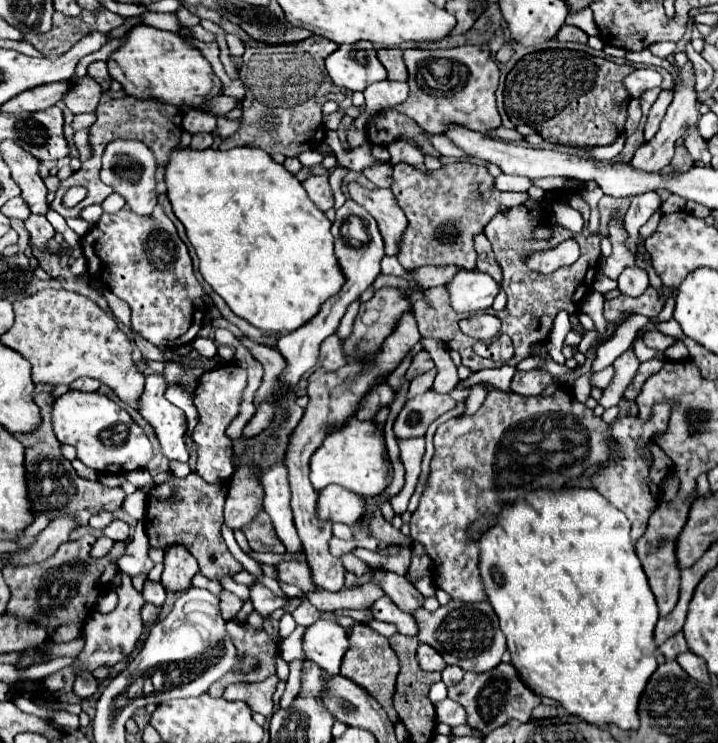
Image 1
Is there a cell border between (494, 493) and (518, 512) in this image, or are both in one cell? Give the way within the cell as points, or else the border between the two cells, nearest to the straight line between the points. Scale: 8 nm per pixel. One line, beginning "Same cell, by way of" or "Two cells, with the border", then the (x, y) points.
Two cells, with the border (498, 518), (501, 511), (505, 510), (507, 505), (514, 504), (519, 499), (525, 498), (529, 493), (533, 493), (534, 490), (548, 489), (552, 492)

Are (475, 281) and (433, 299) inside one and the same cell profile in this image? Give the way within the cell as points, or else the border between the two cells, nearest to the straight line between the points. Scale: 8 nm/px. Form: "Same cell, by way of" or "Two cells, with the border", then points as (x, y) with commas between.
Two cells, with the border (445, 285), (445, 287), (448, 289), (451, 305), (454, 307), (454, 310), (458, 311), (459, 313), (468, 314)

